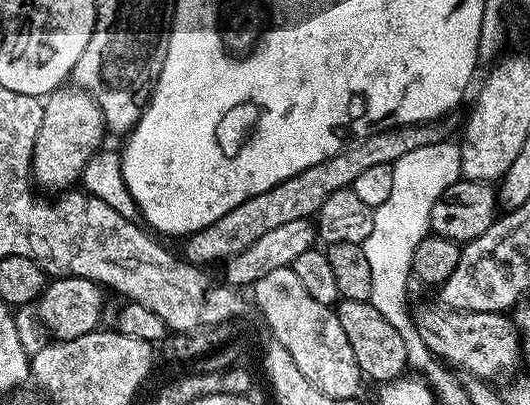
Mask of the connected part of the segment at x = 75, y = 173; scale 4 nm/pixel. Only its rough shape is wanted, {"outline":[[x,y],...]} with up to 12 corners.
{"outline":[[89,92],[46,95],[34,185],[66,192],[107,133]]}

